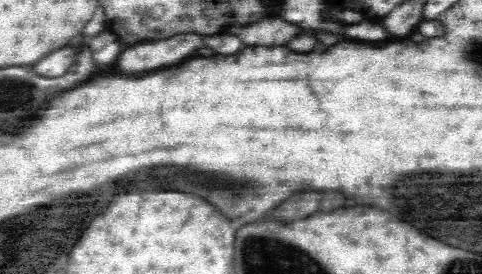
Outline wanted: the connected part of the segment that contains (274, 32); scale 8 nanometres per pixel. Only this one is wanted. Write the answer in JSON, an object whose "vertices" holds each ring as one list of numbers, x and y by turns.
{"vertices":[[279,16,263,19,240,29,231,29,224,34,238,36,244,47,250,47,286,45,292,38,296,38,304,32,308,31,283,20]]}

